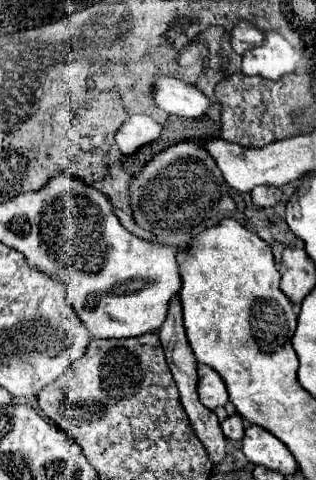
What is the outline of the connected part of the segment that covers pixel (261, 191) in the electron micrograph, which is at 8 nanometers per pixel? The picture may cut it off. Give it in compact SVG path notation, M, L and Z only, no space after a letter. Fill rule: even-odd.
M258 186L252 190L252 202L260 208L276 206L282 200L282 190L274 186Z

